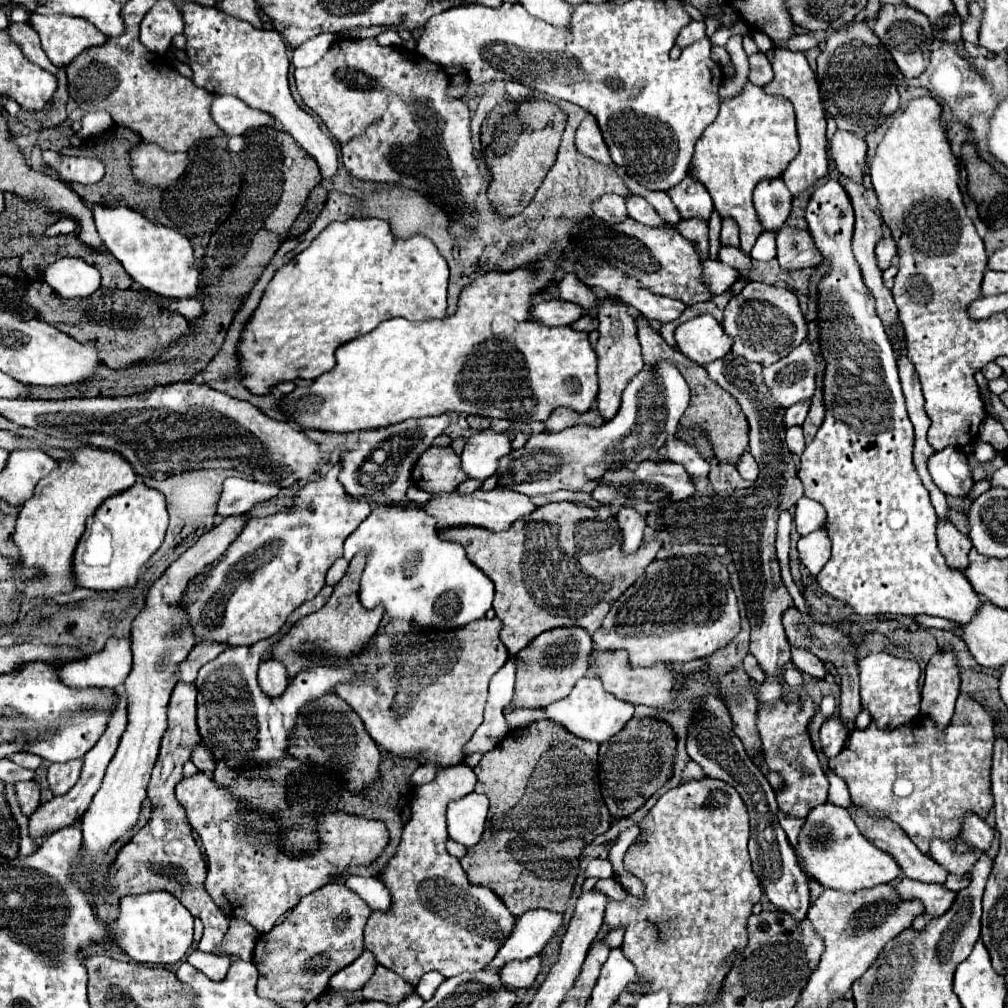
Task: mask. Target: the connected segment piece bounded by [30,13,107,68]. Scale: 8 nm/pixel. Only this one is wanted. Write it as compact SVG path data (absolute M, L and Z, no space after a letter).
M31 14L31 26L41 36L41 46L47 58L63 68L71 64L83 50L103 46L105 36L87 20L63 14Z

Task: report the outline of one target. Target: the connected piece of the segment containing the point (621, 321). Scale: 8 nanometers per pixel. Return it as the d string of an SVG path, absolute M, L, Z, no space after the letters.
M605 300L599 310L599 340L595 346L597 358L599 358L599 394L595 400L599 416L609 422L615 418L619 406L621 406L621 394L627 388L627 384L633 380L639 370L643 370L643 358L641 358L641 346L637 340L637 326L635 320L629 316L627 306L623 302Z

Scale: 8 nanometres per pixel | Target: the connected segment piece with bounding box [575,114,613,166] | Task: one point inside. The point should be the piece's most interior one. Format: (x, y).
(589, 141)

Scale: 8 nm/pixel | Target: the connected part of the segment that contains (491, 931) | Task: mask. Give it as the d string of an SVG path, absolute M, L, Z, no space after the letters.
M461 764L439 770L435 780L423 784L411 800L411 818L403 824L401 844L395 856L387 862L385 870L379 874L379 878L391 892L391 906L387 910L371 912L365 926L365 948L375 954L381 966L397 972L405 982L413 986L427 970L439 970L445 978L457 976L465 970L481 970L505 944L517 920L505 908L501 898L495 896L495 892L491 892L485 886L471 886L459 860L451 856L445 848L445 842L449 838L445 824L447 804L471 794L475 790L475 782L475 772L467 764Z

